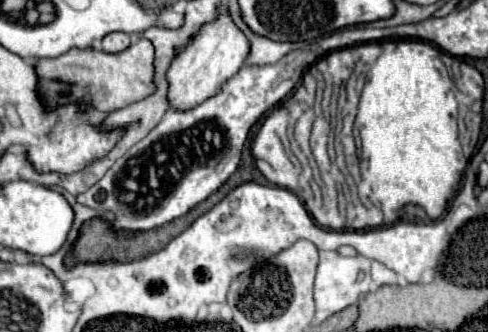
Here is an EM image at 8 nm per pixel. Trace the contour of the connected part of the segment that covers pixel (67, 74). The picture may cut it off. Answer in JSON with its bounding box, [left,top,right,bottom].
[34,39,154,113]

